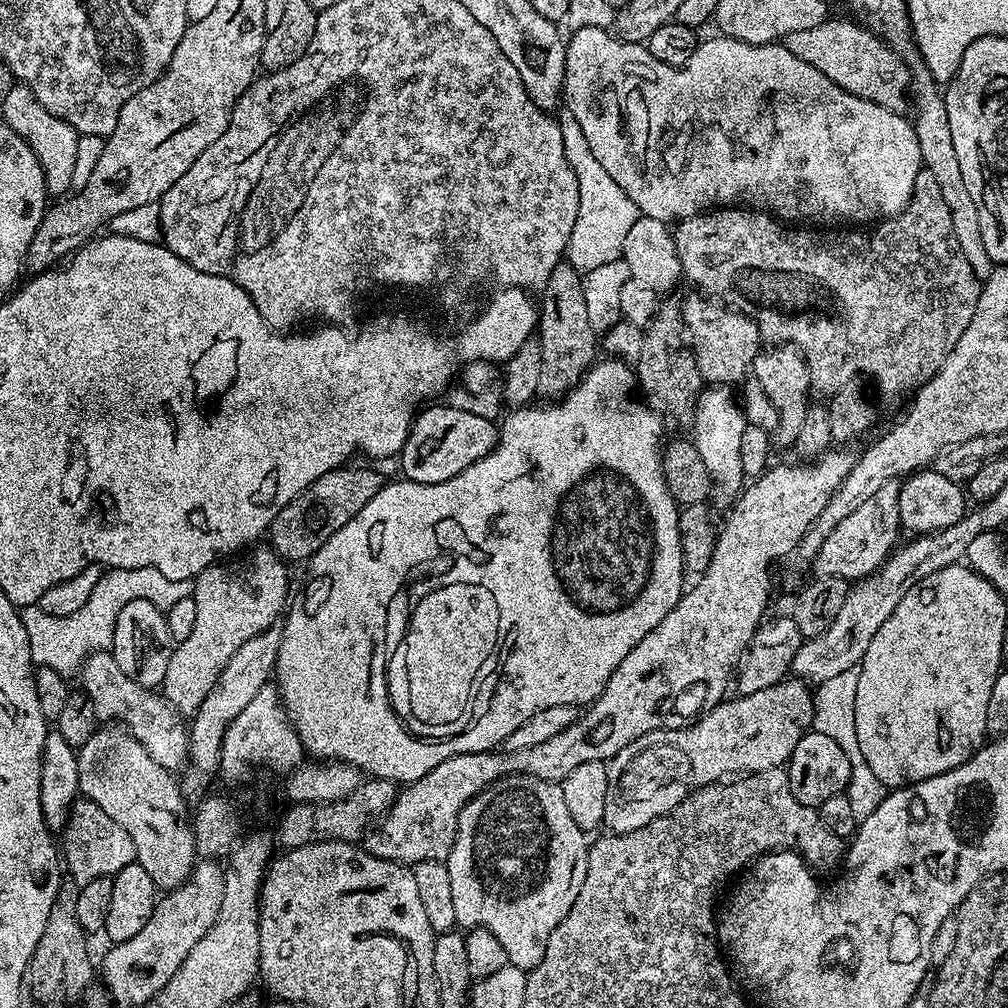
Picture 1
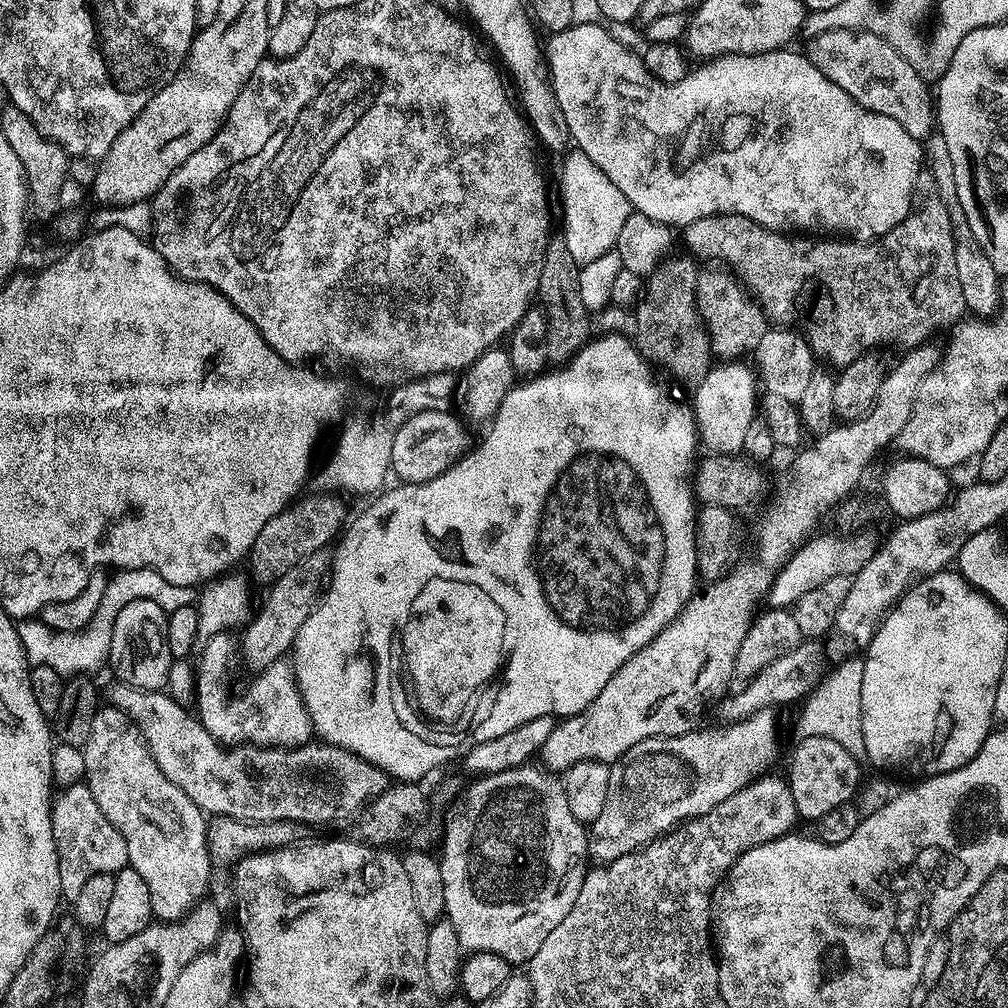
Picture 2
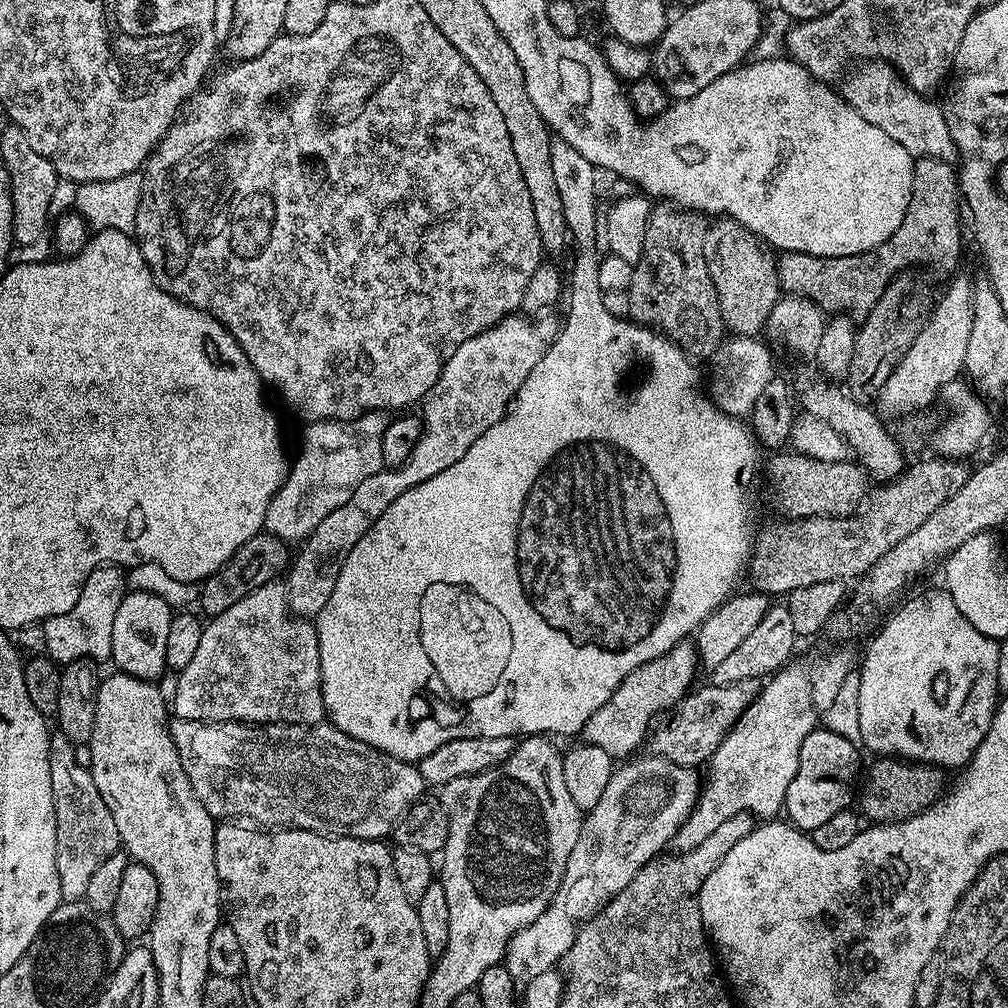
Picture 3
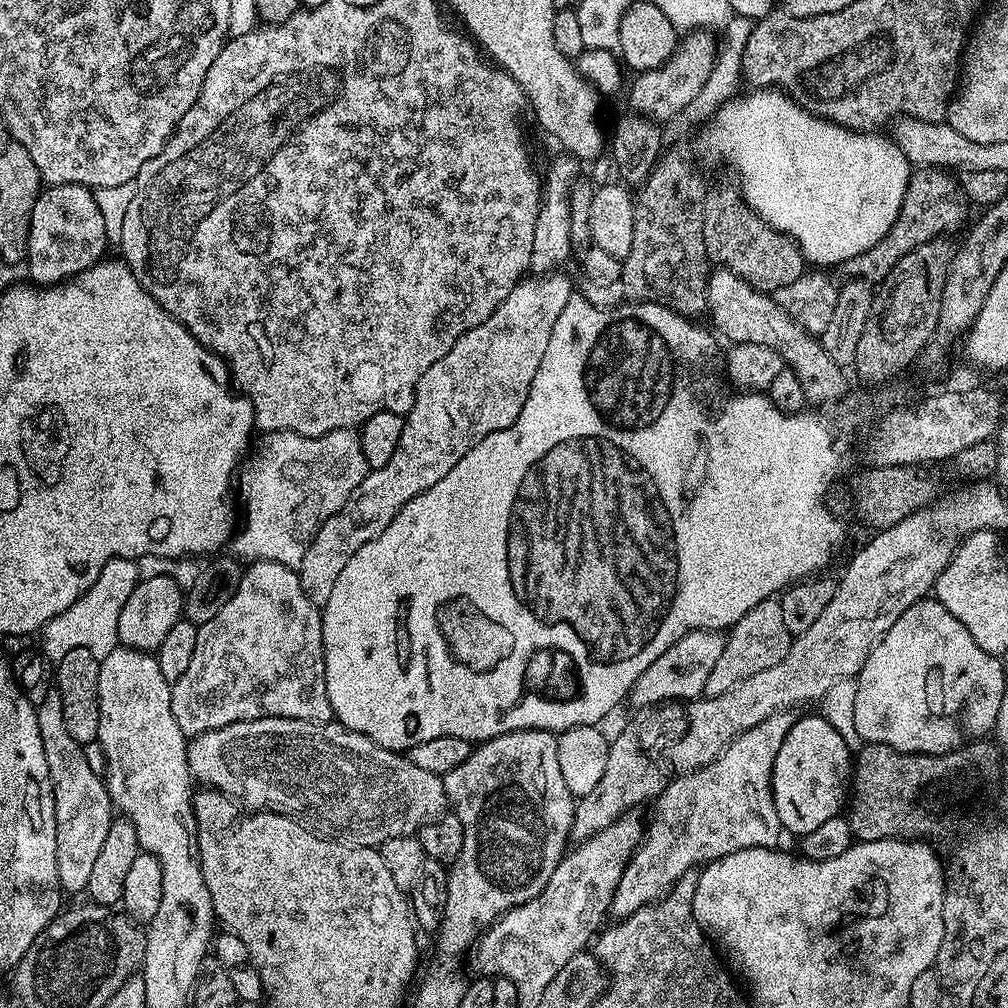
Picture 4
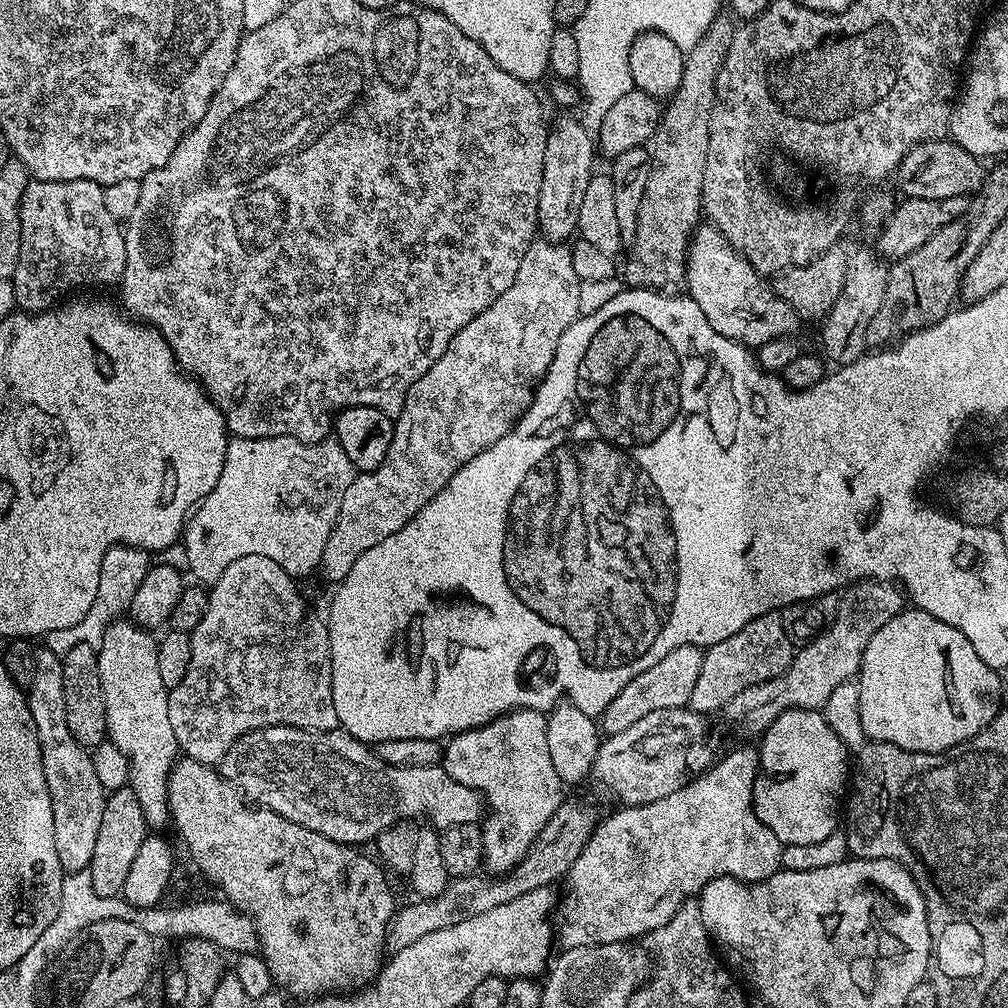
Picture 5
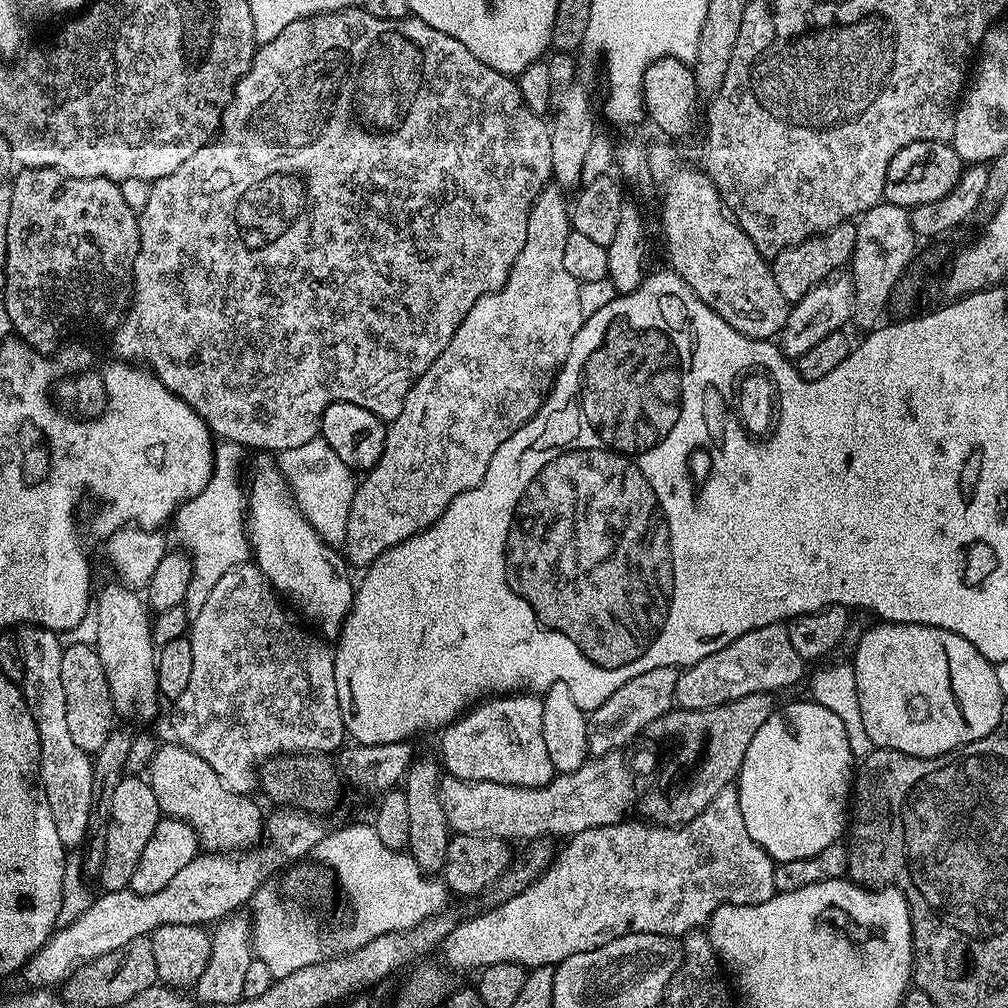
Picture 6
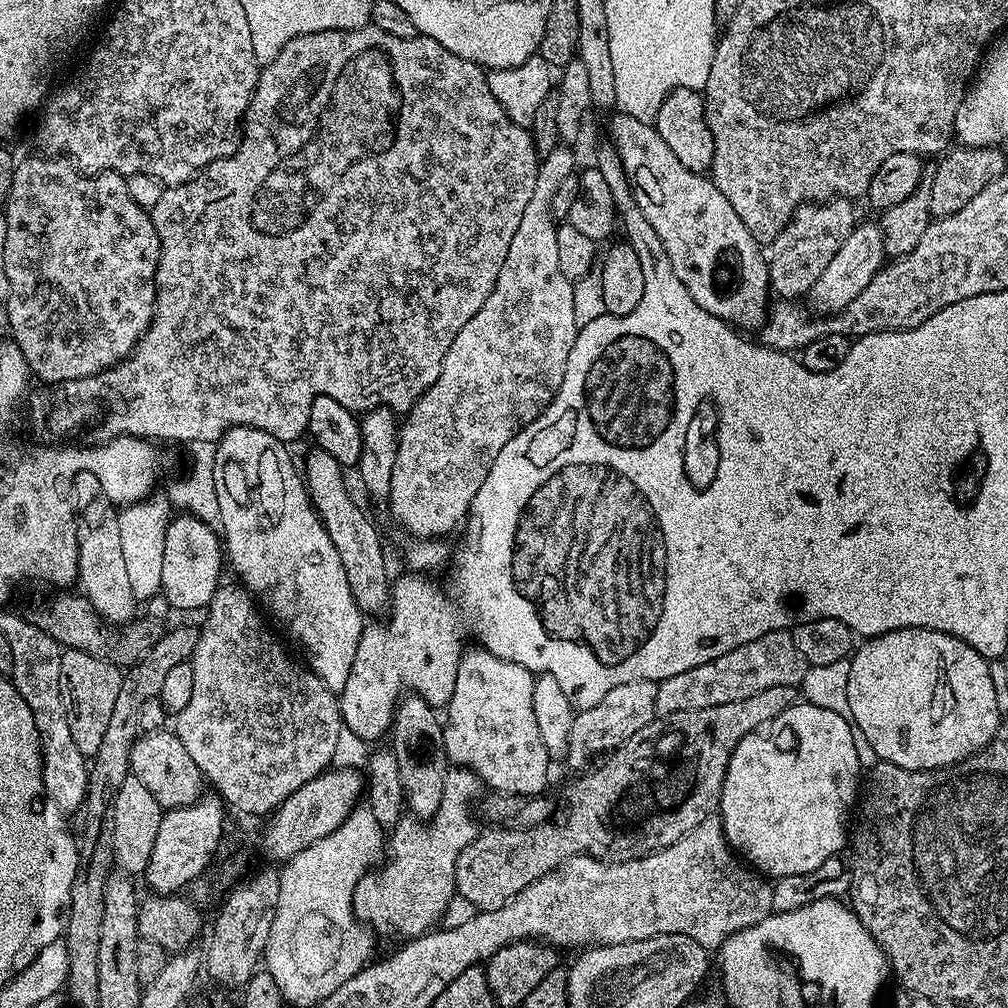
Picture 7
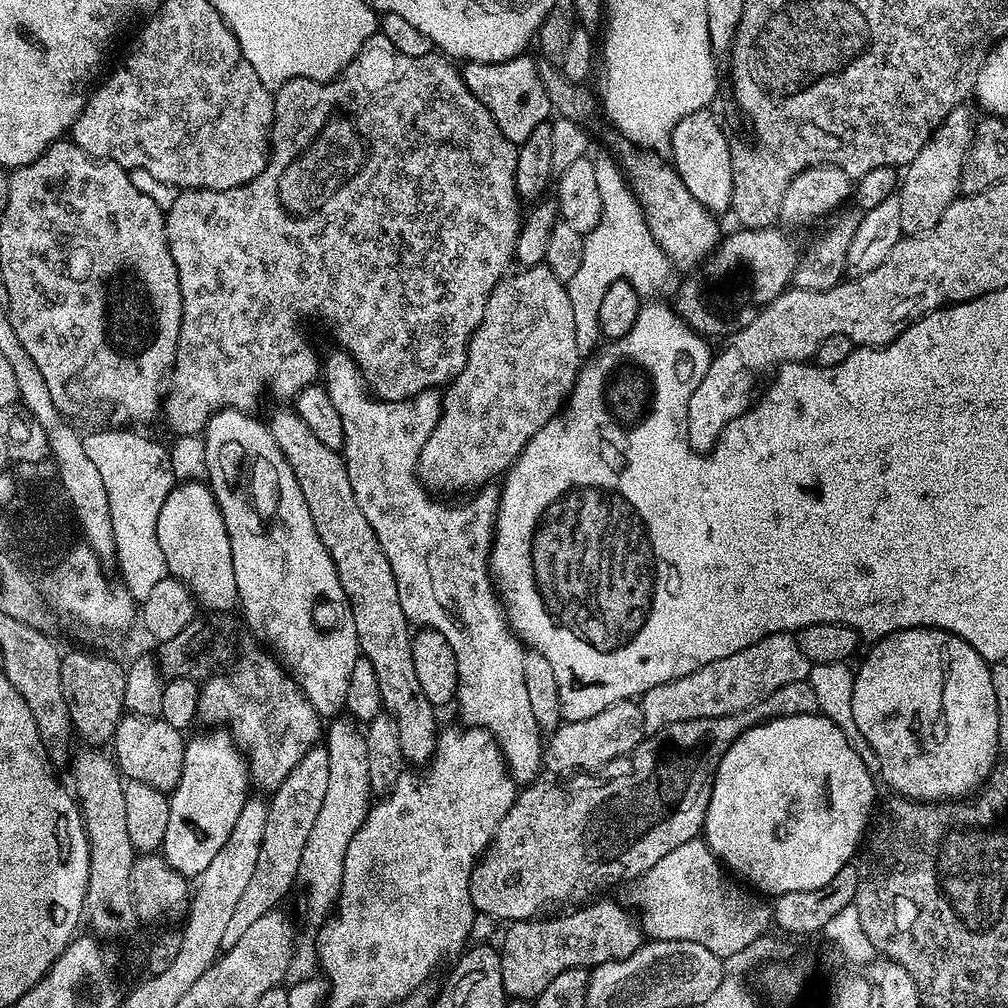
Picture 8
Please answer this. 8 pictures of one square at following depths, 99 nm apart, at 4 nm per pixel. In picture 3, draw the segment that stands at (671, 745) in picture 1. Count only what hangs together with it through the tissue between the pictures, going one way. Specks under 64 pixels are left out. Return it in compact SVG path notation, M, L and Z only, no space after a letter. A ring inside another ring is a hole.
M651 754L639 756L621 763L624 765L621 768L619 765L613 771L610 782L606 782L602 798L598 798L598 806L591 808L581 819L578 842L574 842L574 850L570 850L562 882L550 906L546 906L546 910L530 926L518 930L510 938L502 963L517 982L527 982L537 972L553 971L564 959L570 946L574 946L574 938L580 932L580 925L591 916L595 916L600 909L605 908L644 867L665 851L663 848L667 844L673 843L680 825L695 808L700 798L702 784L699 779L696 781L696 772L693 769L675 764L664 756Z

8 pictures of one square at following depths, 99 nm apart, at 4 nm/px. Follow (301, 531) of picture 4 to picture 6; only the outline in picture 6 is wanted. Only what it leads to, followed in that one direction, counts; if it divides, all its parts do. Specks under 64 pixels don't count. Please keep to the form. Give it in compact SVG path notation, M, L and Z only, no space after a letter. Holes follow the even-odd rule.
M321 436L311 439L305 445L279 453L278 467L299 512L327 544L341 547L348 529L350 506L355 492L356 478L353 478L353 471ZM228 441L219 443L214 452L213 475L206 489L181 504L174 517L176 534L192 560L192 576L183 603L189 623L198 618L203 603L222 575L233 566L245 563L251 555L246 533L246 494L236 480L242 455L244 450L240 445Z

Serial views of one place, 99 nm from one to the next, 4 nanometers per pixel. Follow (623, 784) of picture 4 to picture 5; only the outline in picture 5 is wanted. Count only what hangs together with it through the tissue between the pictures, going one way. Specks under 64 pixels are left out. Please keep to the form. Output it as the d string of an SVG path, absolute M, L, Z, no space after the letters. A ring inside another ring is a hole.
M572 798L565 799L550 818L550 822L546 822L536 841L528 845L528 853L510 871L503 873L499 878L488 878L492 880L479 880L479 875L476 874L457 876L449 879L446 890L442 890L438 898L430 900L416 898L411 901L413 904L408 904L405 908L403 905L388 923L387 951L397 952L410 946L410 942L418 942L422 934L430 934L434 930L454 926L466 918L486 914L486 910L494 910L494 906L502 906L502 902L522 898L522 894L530 894L530 890L555 885L555 880L563 881L568 871L572 869L572 863L578 858L578 854L582 854L586 842L590 842L597 823L598 817L590 805L575 804Z

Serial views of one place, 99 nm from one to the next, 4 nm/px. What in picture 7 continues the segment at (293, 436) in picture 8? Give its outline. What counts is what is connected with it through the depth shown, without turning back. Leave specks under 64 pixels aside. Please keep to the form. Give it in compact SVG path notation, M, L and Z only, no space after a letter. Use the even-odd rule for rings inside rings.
M318 447L302 460L302 475L312 497L312 507L320 516L326 534L330 534L330 542L334 542L334 550L342 558L342 570L346 570L346 582L350 582L350 594L354 594L354 602L361 613L383 613L390 604L390 576L388 580L388 564L384 561L384 544L380 541L380 532L372 525L372 520L356 505L354 497L348 493L348 484L344 481L345 469L326 450ZM415 694L401 695L392 716L390 750L398 758L398 778L404 787L407 811L417 820L429 821L442 802L444 776L450 761L444 749L444 724L436 717L437 709Z

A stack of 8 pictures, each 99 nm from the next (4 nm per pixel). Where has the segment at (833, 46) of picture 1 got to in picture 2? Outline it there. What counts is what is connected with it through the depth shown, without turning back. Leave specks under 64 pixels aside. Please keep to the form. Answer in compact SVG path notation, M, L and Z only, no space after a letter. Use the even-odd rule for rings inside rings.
M843 28L826 30L807 41L806 55L834 86L842 86L854 102L874 114L894 118L910 138L927 141L934 132L934 96L929 81L923 80L902 54L888 40L872 32Z

